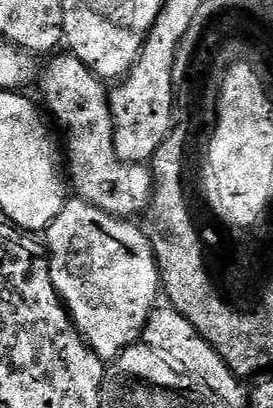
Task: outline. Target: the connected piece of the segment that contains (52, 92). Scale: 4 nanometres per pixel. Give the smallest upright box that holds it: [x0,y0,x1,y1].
[40,54,154,218]

